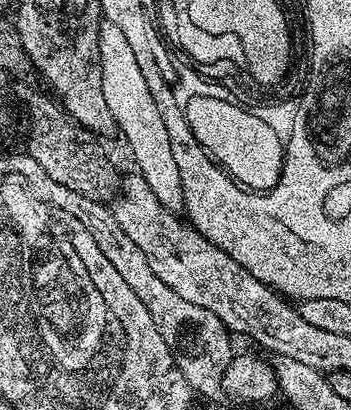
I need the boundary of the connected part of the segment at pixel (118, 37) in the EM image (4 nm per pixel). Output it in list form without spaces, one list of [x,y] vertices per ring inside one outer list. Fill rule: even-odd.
[[[102,20],[99,27],[99,63],[103,75],[103,99],[107,99],[107,108],[111,115],[115,115],[120,136],[125,136],[125,141],[133,152],[136,172],[147,179],[147,187],[163,207],[180,214],[185,207],[183,183],[179,179],[179,167],[175,164],[175,155],[171,151],[171,135],[167,135],[167,123],[163,123],[163,115],[159,115],[151,87],[147,87],[143,71],[139,71],[131,43],[123,36],[123,31],[115,27],[115,23],[107,20]]]

